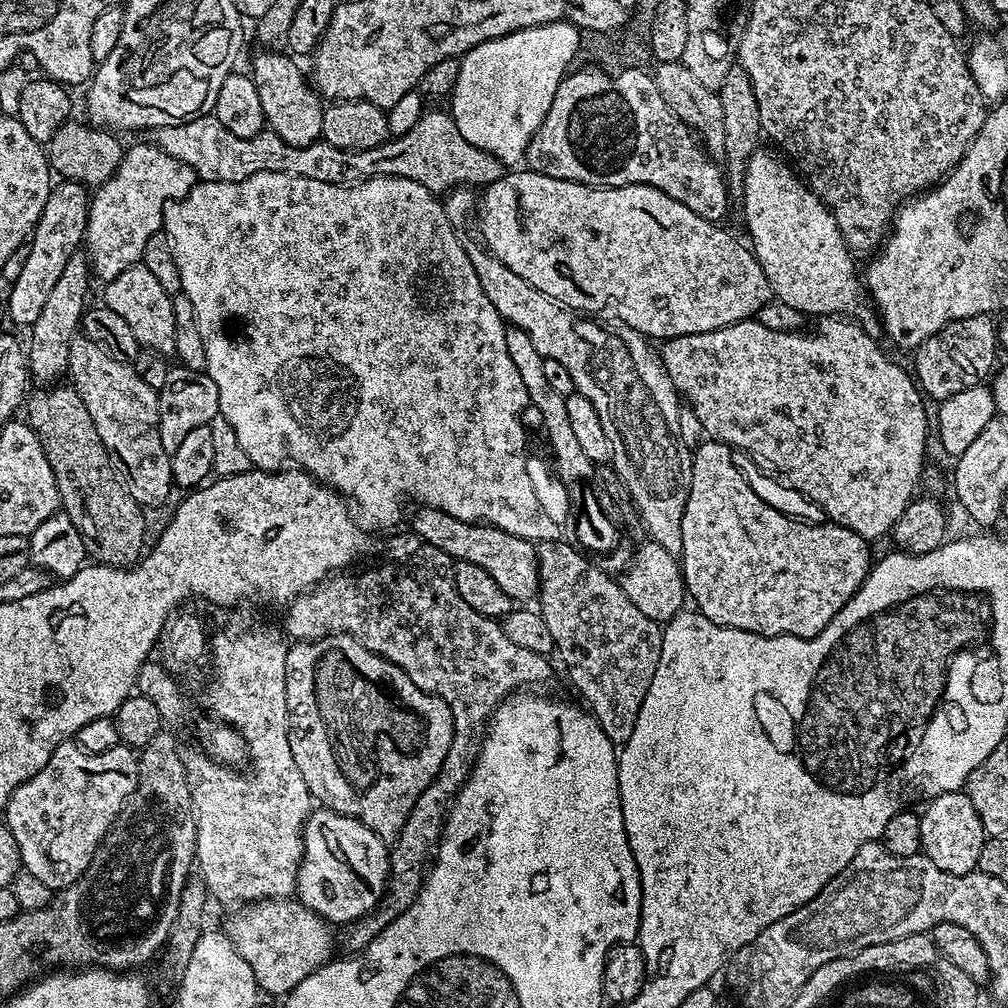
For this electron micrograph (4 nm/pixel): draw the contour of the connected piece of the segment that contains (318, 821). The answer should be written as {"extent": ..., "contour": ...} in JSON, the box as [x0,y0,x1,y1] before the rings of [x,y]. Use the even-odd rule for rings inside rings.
{"extent":[295,806,390,925],"contour":[[[323,806],[317,807],[304,824],[304,856],[300,860],[295,895],[301,904],[327,920],[329,925],[351,925],[353,920],[360,920],[373,912],[384,896],[390,875],[389,851],[389,845],[362,822],[337,812],[329,812]]]}

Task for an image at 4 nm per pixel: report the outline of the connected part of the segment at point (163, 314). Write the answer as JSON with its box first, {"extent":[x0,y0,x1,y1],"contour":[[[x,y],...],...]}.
{"extent":[103,263,176,357],"contour":[[[138,263],[133,268],[122,270],[118,278],[107,281],[104,287],[103,307],[114,310],[126,318],[130,330],[134,330],[134,338],[138,338],[141,349],[156,353],[157,356],[171,357],[176,351],[174,342],[174,306],[172,297],[162,290],[162,285],[146,270],[143,264]]]}

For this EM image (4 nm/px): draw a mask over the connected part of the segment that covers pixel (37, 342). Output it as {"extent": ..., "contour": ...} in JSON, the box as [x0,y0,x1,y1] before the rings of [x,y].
{"extent":[26,250,90,382],"contour":[[[78,250],[70,258],[70,262],[66,262],[62,278],[58,278],[54,290],[50,290],[50,298],[46,298],[46,306],[30,325],[32,341],[27,341],[26,344],[27,368],[35,379],[37,376],[44,380],[40,382],[56,382],[60,375],[63,377],[67,373],[70,346],[73,338],[78,335],[86,305],[89,303],[88,276],[90,277],[90,261],[83,251]]]}

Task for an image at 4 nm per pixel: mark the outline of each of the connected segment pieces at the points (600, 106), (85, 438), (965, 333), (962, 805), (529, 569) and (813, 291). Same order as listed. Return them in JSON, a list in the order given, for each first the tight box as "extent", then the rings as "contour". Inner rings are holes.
[{"extent":[526,66,730,222],"contour":[[[596,66],[591,67],[586,69],[585,72],[573,71],[571,74],[565,76],[563,82],[558,86],[558,94],[554,94],[554,102],[550,102],[550,110],[546,114],[542,126],[538,126],[534,138],[530,138],[530,146],[528,147],[526,157],[527,167],[533,172],[546,174],[550,178],[562,178],[570,182],[589,184],[595,188],[626,186],[627,184],[654,186],[655,188],[661,188],[666,194],[670,194],[670,198],[678,198],[678,202],[682,202],[682,206],[690,206],[690,210],[694,210],[694,214],[698,214],[702,218],[713,222],[723,221],[723,216],[728,212],[728,204],[730,205],[725,173],[722,171],[721,165],[704,151],[692,129],[687,128],[666,106],[666,102],[658,90],[655,79],[647,71],[630,68],[621,75],[625,76],[621,78],[620,84],[616,84],[615,78],[607,76],[604,70]]]},{"extent":[26,386,145,568],"contour":[[[60,386],[41,387],[44,388],[41,392],[32,392],[27,397],[26,422],[36,432],[50,462],[50,470],[54,470],[60,508],[81,532],[87,555],[95,563],[112,568],[131,567],[139,563],[145,551],[145,509],[130,498],[122,486],[120,476],[112,465],[112,457],[108,455],[106,446],[102,446],[98,430],[94,430],[94,418],[90,418],[86,402],[82,402],[75,388],[56,387]]]},{"extent":[914,316,998,402],"contour":[[[988,316],[955,320],[938,330],[938,334],[923,340],[919,348],[915,349],[914,379],[925,397],[933,396],[934,401],[941,402],[958,391],[965,391],[968,387],[989,379],[993,371],[992,363],[996,360],[996,352],[998,353],[998,328],[990,321]]]},{"extent":[919,791,986,876],"contour":[[[967,791],[947,792],[941,796],[935,796],[933,800],[927,801],[925,808],[928,809],[919,813],[920,829],[922,830],[920,852],[927,856],[934,866],[938,866],[944,872],[949,872],[955,876],[964,876],[967,872],[977,871],[986,833],[974,806],[970,802]]]},{"extent":[411,508,540,602],"contour":[[[437,508],[415,509],[412,516],[411,531],[420,536],[430,546],[434,546],[445,557],[456,562],[470,562],[480,566],[502,586],[502,591],[513,602],[528,602],[540,591],[540,563],[536,560],[537,545],[526,538],[518,538],[514,534],[506,534],[506,530],[498,530],[490,524],[471,524],[465,520],[455,520],[450,514],[440,512]]]},{"extent":[742,150,866,318],"contour":[[[757,150],[746,166],[742,207],[744,220],[748,223],[748,236],[752,239],[750,247],[766,274],[773,297],[812,318],[856,314],[852,312],[859,310],[860,295],[865,295],[866,288],[862,283],[861,273],[856,273],[856,264],[852,261],[853,253],[844,241],[838,222],[832,217],[831,210],[797,175],[791,163],[785,162],[779,155],[771,156],[764,151]]]}]

